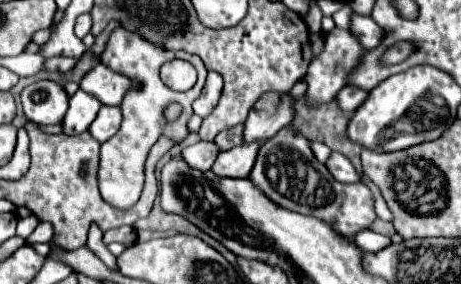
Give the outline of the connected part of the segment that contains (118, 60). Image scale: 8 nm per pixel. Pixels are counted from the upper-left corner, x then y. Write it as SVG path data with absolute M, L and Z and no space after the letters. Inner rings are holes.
M116 27L112 33L110 33L110 39L100 55L100 63L104 63L106 67L110 67L112 71L132 79L134 83L138 83L140 87L132 87L130 91L126 91L122 103L120 103L120 111L122 111L122 125L118 129L118 133L108 139L106 143L102 143L102 149L100 149L100 171L98 171L98 185L100 185L100 193L102 193L102 199L106 203L110 203L114 209L130 209L138 197L140 197L140 191L142 191L142 185L144 185L144 163L148 159L148 153L152 149L152 145L156 143L156 139L160 135L166 135L170 137L176 145L180 141L184 141L188 135L190 135L190 129L188 129L188 119L192 117L192 103L194 99L202 93L202 87L204 87L204 81L206 81L206 67L202 63L202 59L198 55L192 55L192 53L186 53L186 51L168 51L148 39L144 39L142 35L134 33L134 31L128 31L124 27ZM172 59L186 59L190 61L196 71L198 71L198 81L196 85L190 89L190 91L172 91L168 89L162 81L160 81L160 67L162 63L166 61L172 61ZM172 101L178 101L182 105L182 115L178 121L174 123L166 123L164 117L162 117L162 111L168 103Z

